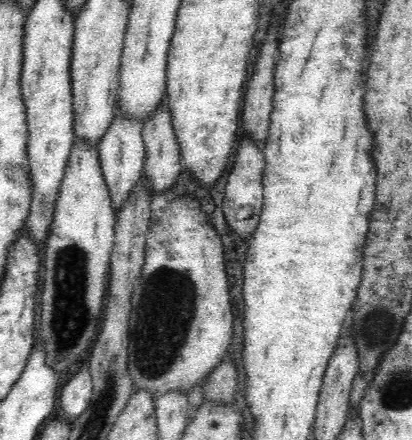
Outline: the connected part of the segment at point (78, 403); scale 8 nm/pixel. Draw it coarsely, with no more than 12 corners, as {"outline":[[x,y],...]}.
{"outline":[[89,365],[64,384],[60,406],[78,417],[91,402]]}

